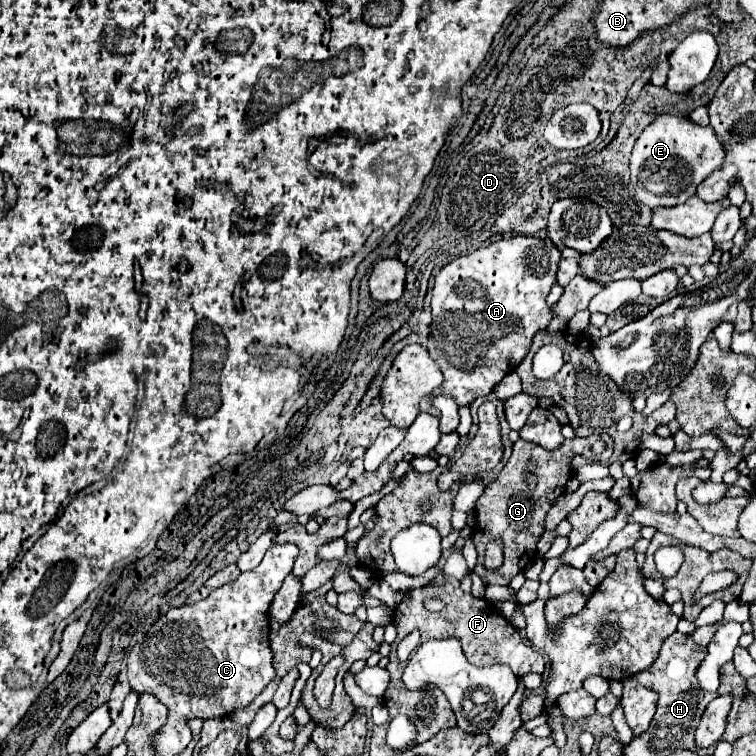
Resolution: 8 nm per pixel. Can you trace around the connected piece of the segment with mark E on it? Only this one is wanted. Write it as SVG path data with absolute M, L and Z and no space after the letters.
M661 116L645 128L631 154L631 180L637 200L649 208L677 206L691 198L715 168L721 166L723 148L709 126L697 126L689 118Z

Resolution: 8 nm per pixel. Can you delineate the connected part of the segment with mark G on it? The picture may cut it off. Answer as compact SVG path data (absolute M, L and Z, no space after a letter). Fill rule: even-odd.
M593 434L589 438L573 438L573 440L565 440L565 444L559 450L545 450L539 444L531 444L525 440L517 440L513 444L513 454L509 458L509 462L505 464L505 468L495 476L493 482L487 484L483 496L477 500L475 504L475 530L473 530L473 542L477 548L477 556L481 558L481 562L477 562L477 566L473 568L473 572L485 582L485 584L501 584L501 586L509 586L511 578L517 576L521 570L529 568L535 560L535 548L539 538L545 532L545 516L551 508L551 504L565 492L565 484L571 478L571 460L577 454L596 460L597 455L591 446L593 442L604 440L606 442L606 451L598 456L598 460L606 462L613 454L613 439L609 434ZM533 462L535 464L535 478L537 478L537 486L533 490L527 488L527 484L523 482L523 474L525 474L525 464ZM491 540L503 540L503 554L505 554L505 564L501 566L501 570L497 572L487 572L483 566L483 558L485 558L485 546Z

